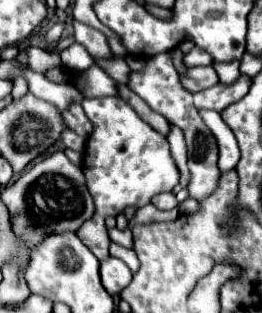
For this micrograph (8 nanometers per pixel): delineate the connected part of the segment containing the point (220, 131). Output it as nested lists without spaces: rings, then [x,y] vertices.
[[[199,110],[199,114],[217,140],[219,168],[231,170],[239,162],[239,146],[235,142],[235,134],[231,134],[231,128],[223,122],[221,114],[215,114],[213,110]]]

